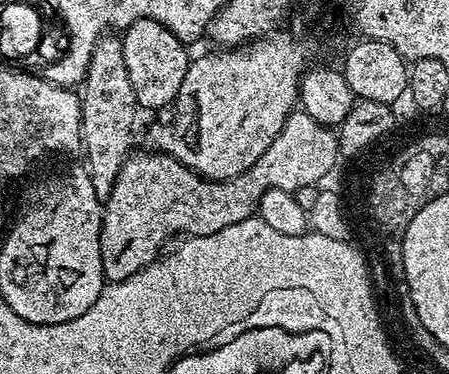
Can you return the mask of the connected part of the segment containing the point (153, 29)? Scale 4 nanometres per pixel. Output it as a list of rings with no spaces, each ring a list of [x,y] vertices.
[[[136,20],[130,28],[124,29],[121,36],[123,46],[123,62],[127,62],[127,74],[131,78],[131,87],[135,90],[135,98],[142,109],[168,109],[173,99],[179,94],[179,86],[183,86],[183,78],[189,69],[191,53],[186,45],[167,26],[154,20]]]

